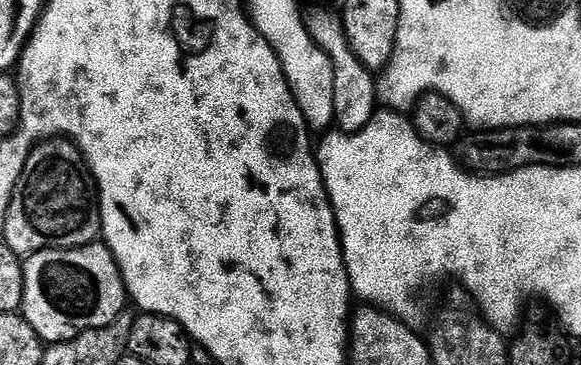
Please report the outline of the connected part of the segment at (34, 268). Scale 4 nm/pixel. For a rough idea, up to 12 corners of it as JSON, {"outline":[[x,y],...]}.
{"outline":[[108,245],[24,263],[42,343],[114,325],[127,287]]}

